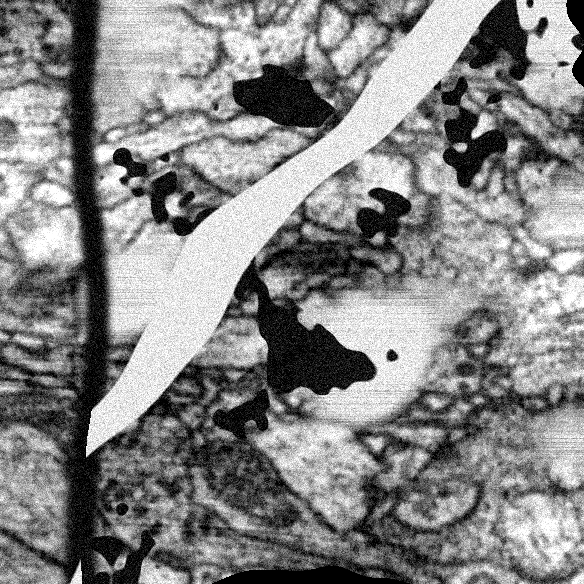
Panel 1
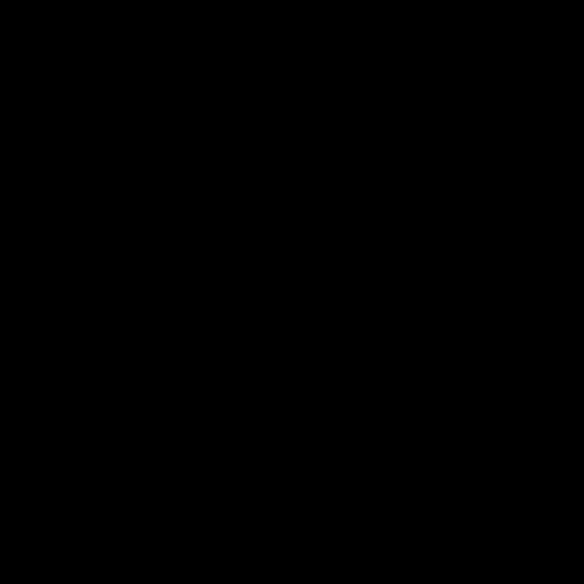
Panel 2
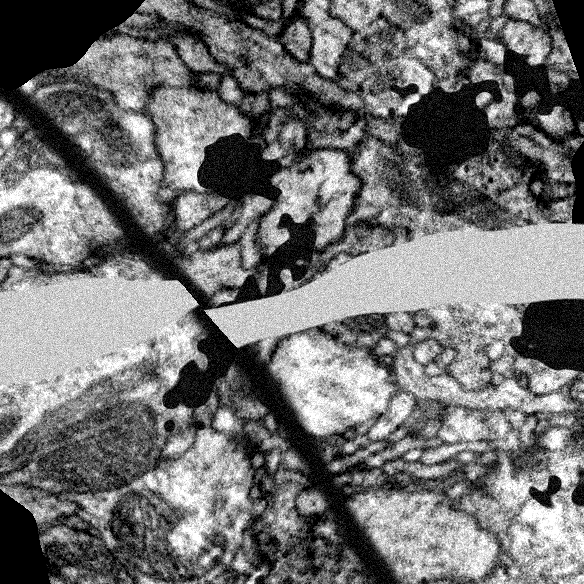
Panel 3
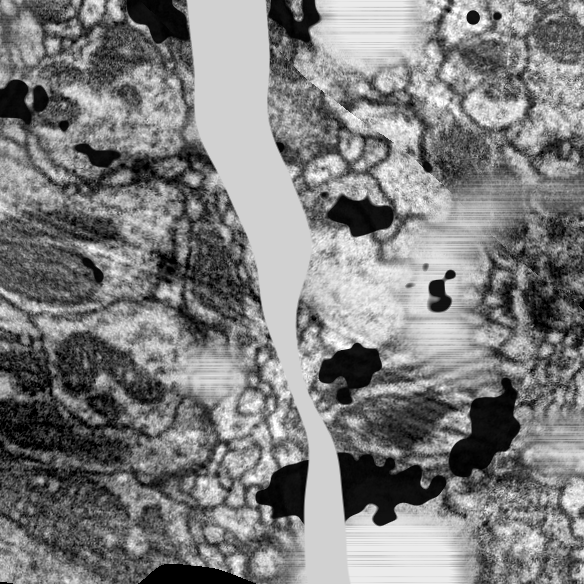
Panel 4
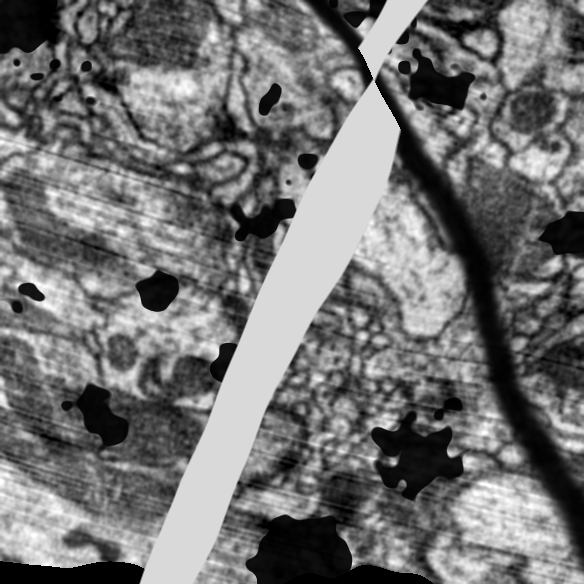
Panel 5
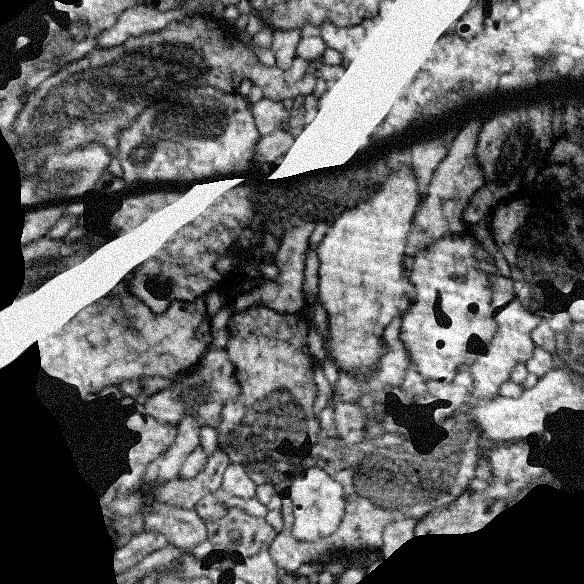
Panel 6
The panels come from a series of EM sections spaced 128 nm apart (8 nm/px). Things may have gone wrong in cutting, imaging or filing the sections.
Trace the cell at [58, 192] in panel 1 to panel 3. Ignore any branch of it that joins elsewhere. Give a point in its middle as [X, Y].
[0, 269]

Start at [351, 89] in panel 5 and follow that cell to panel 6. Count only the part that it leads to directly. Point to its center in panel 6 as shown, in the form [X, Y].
[413, 382]

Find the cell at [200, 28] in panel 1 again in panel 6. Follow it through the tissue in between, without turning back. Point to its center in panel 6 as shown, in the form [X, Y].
[513, 342]

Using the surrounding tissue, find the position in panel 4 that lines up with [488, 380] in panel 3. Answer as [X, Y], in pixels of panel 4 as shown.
[530, 379]

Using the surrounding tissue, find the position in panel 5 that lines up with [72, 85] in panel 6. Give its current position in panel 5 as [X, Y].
[83, 438]

